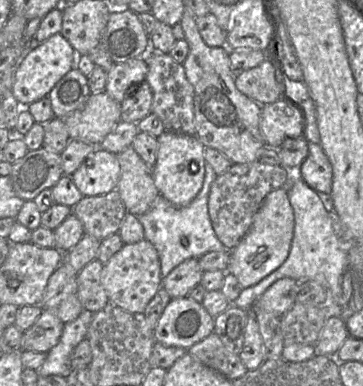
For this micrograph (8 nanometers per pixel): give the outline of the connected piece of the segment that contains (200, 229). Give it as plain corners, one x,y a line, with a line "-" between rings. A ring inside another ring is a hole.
205,161
203,186
190,204
176,207
162,195
158,195
147,212
136,216
143,225
145,239
154,245
159,254
162,280
187,259
198,259
208,252
227,250
216,236
208,213
209,192
217,176
213,167
-
182,238
187,239
188,245
183,245

